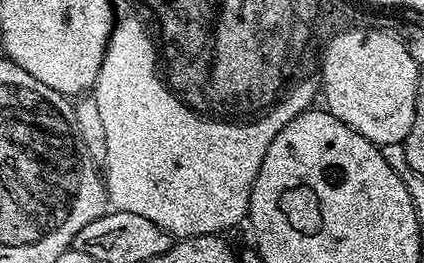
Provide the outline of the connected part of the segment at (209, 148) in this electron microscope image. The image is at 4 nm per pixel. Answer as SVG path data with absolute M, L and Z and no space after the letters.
M119 18L114 30L111 31L111 38L107 41L107 54L99 69L99 75L93 87L93 97L96 100L97 109L101 114L102 123L105 126L106 151L108 152L105 163L105 185L107 187L107 200L114 209L121 212L133 212L136 216L145 216L145 220L153 220L157 228L161 228L170 234L172 239L182 240L185 238L196 238L202 234L222 235L223 230L235 226L239 221L248 217L251 209L251 189L257 180L257 172L261 168L261 160L265 160L265 152L269 152L269 144L273 144L273 136L289 124L301 112L312 109L317 102L317 86L311 80L296 82L283 95L281 104L275 113L267 117L266 121L259 122L259 125L235 129L230 126L208 125L193 118L182 106L176 105L172 98L168 98L163 89L160 89L159 82L155 81L155 74L152 74L152 67L155 65L155 49L148 45L147 38L139 30L139 20Z

